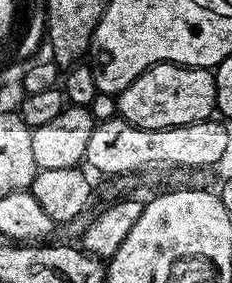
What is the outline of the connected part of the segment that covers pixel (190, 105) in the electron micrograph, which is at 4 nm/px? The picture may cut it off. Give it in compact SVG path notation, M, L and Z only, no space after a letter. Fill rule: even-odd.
M154 64L124 91L117 93L118 116L144 130L184 126L215 115L216 82L209 68L185 68L182 64Z

